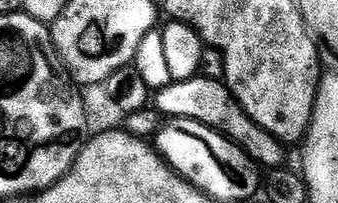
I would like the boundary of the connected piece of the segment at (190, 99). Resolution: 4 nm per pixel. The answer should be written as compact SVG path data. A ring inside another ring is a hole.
M197 74L191 80L175 81L155 93L154 108L161 117L202 122L202 126L210 126L215 132L221 132L229 140L233 140L253 162L265 169L285 167L286 145L278 138L274 138L274 134L262 130L262 126L258 126L258 122L254 122L254 118L250 118L250 114L242 110L242 106L223 80L211 80L202 74Z

